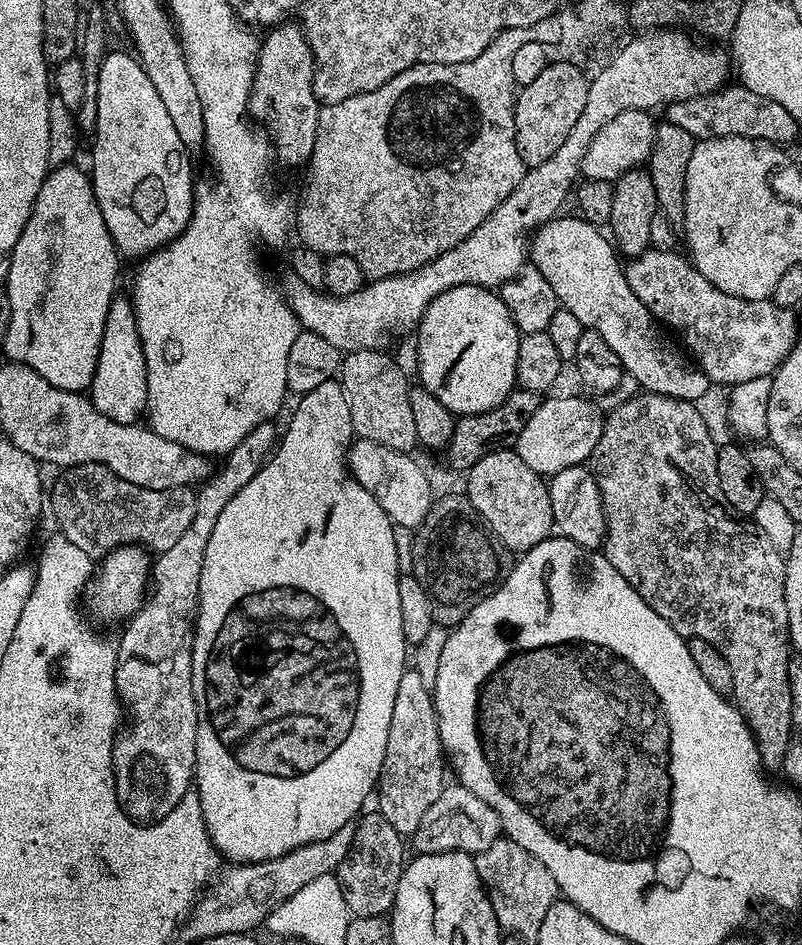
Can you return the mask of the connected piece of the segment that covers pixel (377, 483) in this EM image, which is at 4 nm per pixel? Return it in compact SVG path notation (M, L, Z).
M363 438L353 439L346 453L346 463L352 477L362 486L366 486L370 494L374 494L378 506L386 510L393 525L400 530L419 528L434 503L432 484L428 481L427 474L420 469L419 462L411 460L412 458L407 452L390 450L390 446L382 446Z

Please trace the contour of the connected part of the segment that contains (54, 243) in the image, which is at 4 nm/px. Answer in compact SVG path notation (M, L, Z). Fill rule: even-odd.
M69 162L53 167L48 173L48 177L42 182L42 190L38 190L38 198L30 210L30 218L26 222L26 230L22 230L22 238L14 246L11 256L7 257L8 264L8 282L6 289L10 300L10 324L6 330L5 342L2 345L2 351L5 352L7 359L13 364L24 364L30 370L42 374L50 386L58 386L62 390L71 392L84 392L91 389L92 379L98 366L98 354L102 346L102 334L106 326L108 311L112 305L116 292L116 279L120 276L120 263L122 257L116 250L116 243L106 226L106 221L102 219L102 210L98 210L98 202L94 198L92 189L92 178L87 171L75 168L75 163Z

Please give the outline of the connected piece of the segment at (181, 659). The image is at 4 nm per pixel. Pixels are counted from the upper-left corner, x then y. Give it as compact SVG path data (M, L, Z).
M246 435L242 438L242 442L238 442L238 446L234 446L231 452L223 457L224 465L217 467L212 475L199 485L196 492L196 505L194 506L194 522L190 522L190 527L184 531L182 538L178 538L178 542L174 542L174 546L170 546L170 550L159 553L155 557L152 571L150 573L150 591L145 595L144 604L138 611L132 615L132 619L123 625L124 633L118 639L118 647L116 649L116 693L120 695L120 703L126 709L126 716L132 721L123 725L122 731L116 737L116 745L112 751L112 761L114 762L114 774L116 778L116 797L120 803L120 808L130 819L141 824L151 824L162 818L166 818L166 814L170 814L170 810L174 810L178 806L178 802L182 802L182 798L193 787L194 773L196 770L196 739L198 738L198 710L196 709L196 699L194 698L194 686L192 685L192 637L196 635L196 621L198 619L198 609L200 606L200 579L202 578L202 558L206 558L206 542L210 542L210 533L214 531L214 526L218 522L218 514L222 514L222 510L226 510L226 502L230 502L230 498L234 498L234 494L238 494L238 490L242 490L242 486L246 486L246 482L250 482L250 478L254 478L254 474L258 474L258 470L263 468L266 463L266 452L252 445L253 437Z

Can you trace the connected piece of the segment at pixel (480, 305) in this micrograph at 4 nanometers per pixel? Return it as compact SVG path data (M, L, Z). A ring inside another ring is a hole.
M477 284L447 288L430 302L414 335L416 364L420 367L419 383L434 398L438 398L442 406L452 412L454 417L477 416L480 412L490 410L511 396L517 387L516 367L522 333L510 310L506 310L502 298L493 289L483 288Z

